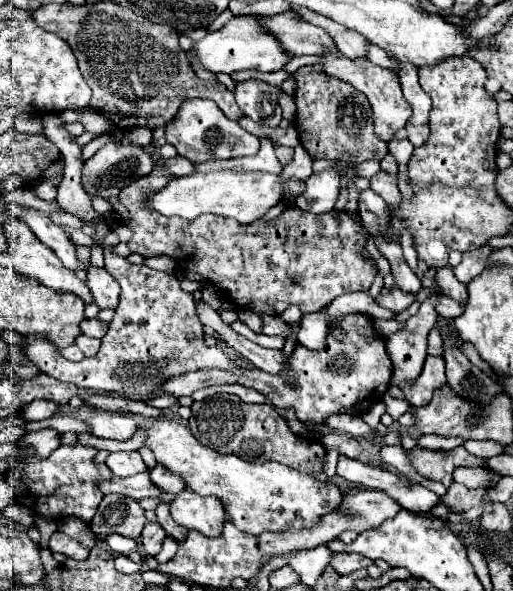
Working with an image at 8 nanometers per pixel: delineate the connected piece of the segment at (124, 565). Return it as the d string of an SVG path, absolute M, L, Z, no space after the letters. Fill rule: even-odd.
M116 556L114 562L116 562L116 570L122 572L122 574L132 574L132 572L138 572L138 570L142 568L140 564L134 564L134 562L132 562L130 558L126 558L126 556Z

